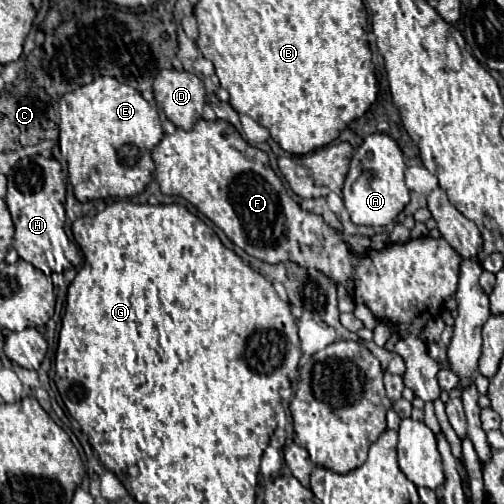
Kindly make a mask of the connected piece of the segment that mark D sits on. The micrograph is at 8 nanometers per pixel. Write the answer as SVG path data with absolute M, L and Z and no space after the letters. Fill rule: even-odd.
M162 70L154 80L154 98L158 108L164 110L174 126L192 130L192 126L202 118L206 90L196 74Z

